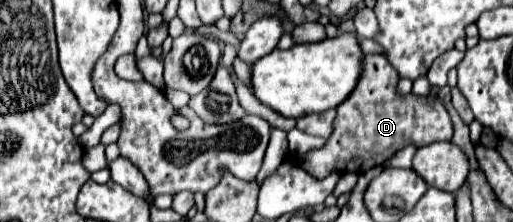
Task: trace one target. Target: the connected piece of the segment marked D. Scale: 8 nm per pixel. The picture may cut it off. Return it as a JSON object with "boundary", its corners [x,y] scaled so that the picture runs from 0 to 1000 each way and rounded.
{"boundary":[[[715,239],[704,275],[704,347],[688,419],[657,482],[657,527],[649,554],[649,599],[641,644],[626,671],[606,671],[587,743],[622,806],[641,788],[641,770],[661,779],[708,779],[723,752],[747,743],[762,716],[778,671],[797,644],[840,653],[852,635],[879,635],[883,554],[860,455],[836,464],[832,437],[809,428],[774,428],[770,392],[778,365],[774,320],[766,320],[762,284],[735,239]]]}

